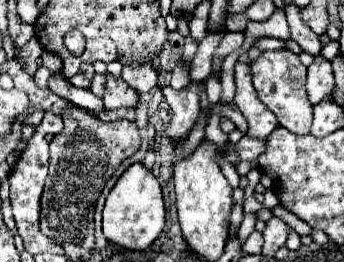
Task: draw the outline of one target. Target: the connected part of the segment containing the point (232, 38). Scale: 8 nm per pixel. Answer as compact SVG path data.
M226 33L224 35L224 39L222 39L222 43L218 45L218 49L216 49L216 53L214 53L214 63L212 63L212 71L214 69L220 69L220 63L222 63L222 59L226 57L226 55L230 55L230 53L234 53L234 51L238 51L240 47L242 47L242 43L244 43L244 35L242 33Z

